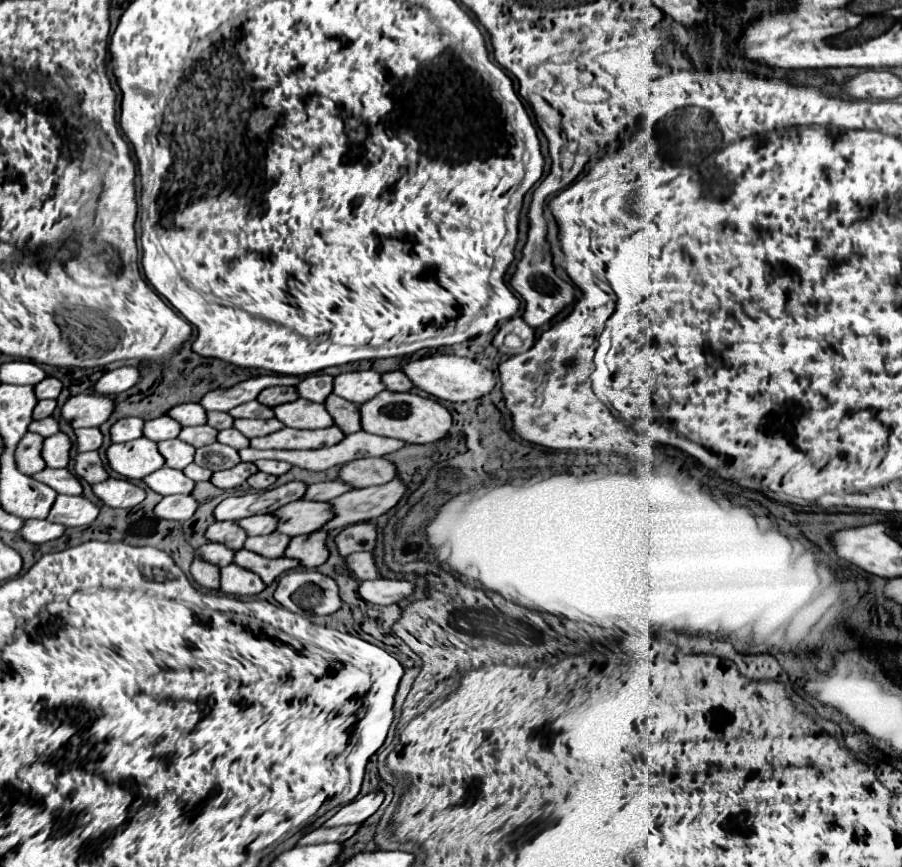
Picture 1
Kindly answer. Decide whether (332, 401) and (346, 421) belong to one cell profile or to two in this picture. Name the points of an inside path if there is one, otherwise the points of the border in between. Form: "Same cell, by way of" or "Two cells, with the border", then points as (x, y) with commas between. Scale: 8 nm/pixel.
Same cell, by way of (335, 412)

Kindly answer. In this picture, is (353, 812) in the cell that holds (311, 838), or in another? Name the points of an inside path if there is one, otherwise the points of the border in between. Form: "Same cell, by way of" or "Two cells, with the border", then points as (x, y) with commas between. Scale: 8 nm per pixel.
Two cells, with the border (323, 827), (334, 828), (342, 825), (360, 825)

